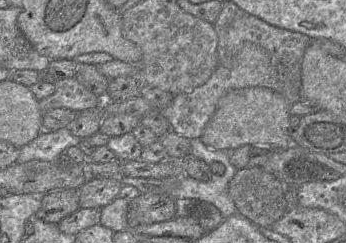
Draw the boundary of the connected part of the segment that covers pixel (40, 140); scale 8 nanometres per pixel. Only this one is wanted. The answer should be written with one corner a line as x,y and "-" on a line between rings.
67,128
58,131
42,131
34,140
19,149
17,162
41,160
56,163
56,158
68,147
82,141

